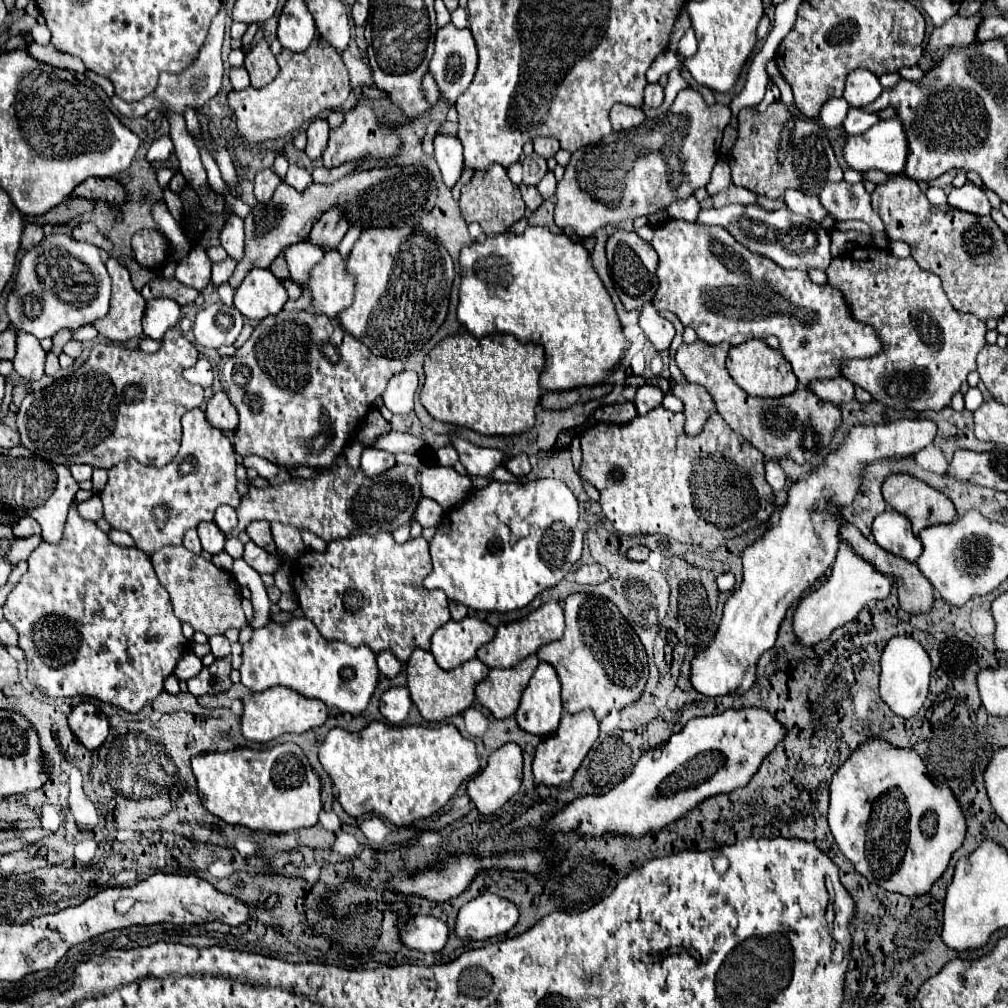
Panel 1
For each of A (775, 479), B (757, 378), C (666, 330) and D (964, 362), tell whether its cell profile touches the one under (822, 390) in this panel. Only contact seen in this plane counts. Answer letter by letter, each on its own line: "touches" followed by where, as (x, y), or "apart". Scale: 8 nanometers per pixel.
A: apart
B: apart
C: apart
D: touches (848, 379)

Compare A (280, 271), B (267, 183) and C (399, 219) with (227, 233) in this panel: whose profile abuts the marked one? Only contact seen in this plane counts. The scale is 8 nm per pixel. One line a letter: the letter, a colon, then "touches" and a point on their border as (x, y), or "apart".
A: apart
B: apart
C: touches (243, 240)

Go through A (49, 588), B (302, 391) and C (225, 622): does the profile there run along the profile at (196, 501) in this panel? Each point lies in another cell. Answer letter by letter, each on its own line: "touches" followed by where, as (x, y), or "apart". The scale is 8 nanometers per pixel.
A: touches (141, 551)
B: touches (232, 445)
C: touches (165, 547)

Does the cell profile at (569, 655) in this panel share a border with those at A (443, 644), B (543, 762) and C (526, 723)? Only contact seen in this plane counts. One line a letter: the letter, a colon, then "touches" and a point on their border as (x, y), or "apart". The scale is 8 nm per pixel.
A: apart
B: touches (583, 710)
C: touches (558, 680)

